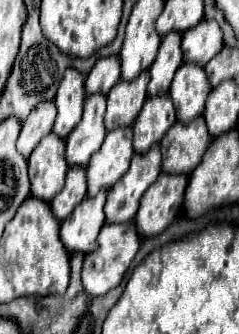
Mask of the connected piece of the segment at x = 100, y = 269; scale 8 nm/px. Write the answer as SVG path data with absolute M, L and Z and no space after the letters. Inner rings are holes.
M134 222L104 224L100 230L100 236L98 236L98 244L100 244L98 250L88 254L84 258L84 266L82 266L82 284L90 296L104 296L108 290L116 288L122 282L130 262L134 260L134 256L138 252L140 236L136 234Z

